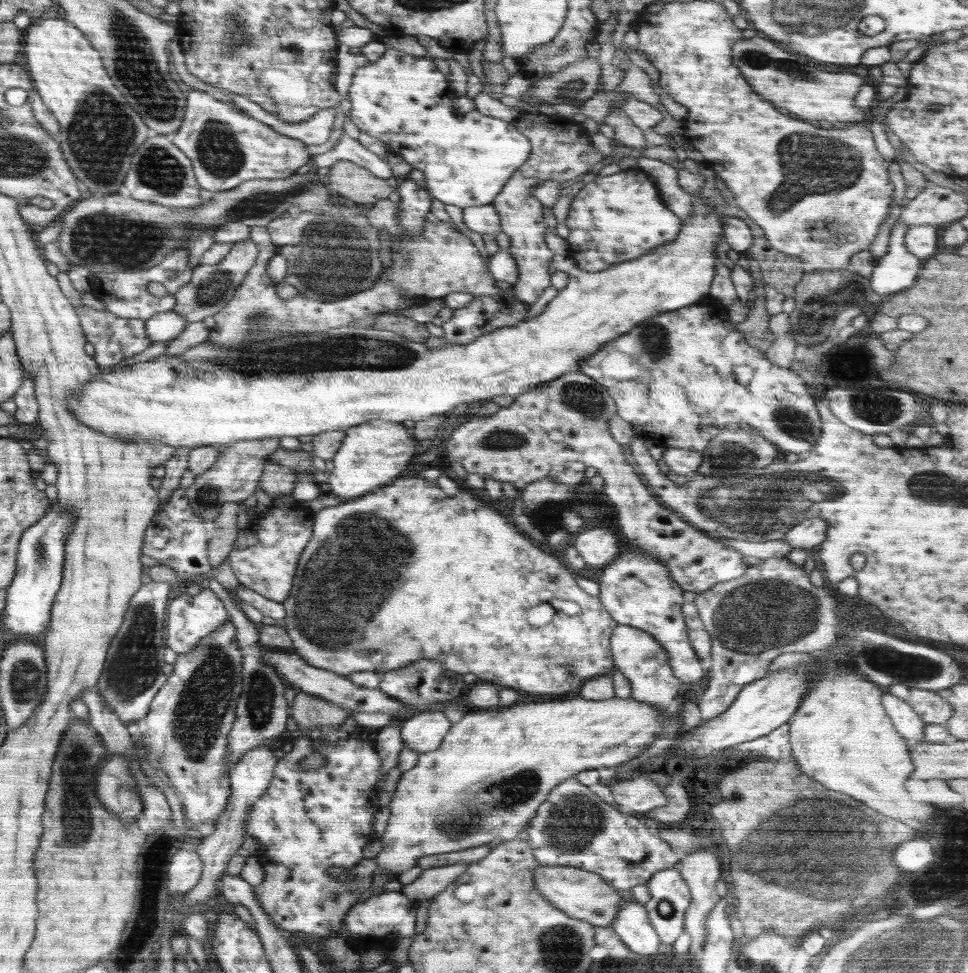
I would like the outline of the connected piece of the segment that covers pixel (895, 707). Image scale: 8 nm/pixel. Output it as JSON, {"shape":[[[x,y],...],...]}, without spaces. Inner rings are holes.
{"shape":[[[883,693],[881,701],[900,736],[906,740],[914,740],[916,743],[925,742],[924,726],[926,723],[914,712],[910,704],[890,693]]]}

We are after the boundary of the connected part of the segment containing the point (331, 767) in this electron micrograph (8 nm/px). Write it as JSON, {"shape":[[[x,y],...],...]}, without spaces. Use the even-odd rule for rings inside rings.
{"shape":[[[363,730],[355,731],[355,732],[353,732],[353,734],[350,734],[350,736],[346,737],[347,739],[340,739],[339,744],[336,746],[333,746],[331,743],[328,743],[326,741],[326,739],[318,738],[317,740],[315,740],[315,743],[313,743],[313,741],[310,740],[310,737],[302,736],[302,737],[298,738],[298,740],[296,740],[294,742],[294,750],[292,750],[288,754],[284,754],[284,756],[282,756],[281,760],[276,763],[276,767],[274,768],[274,771],[273,771],[273,780],[271,781],[271,785],[266,789],[266,792],[264,794],[262,794],[262,796],[260,796],[259,800],[255,802],[255,804],[253,805],[253,808],[251,809],[248,821],[246,821],[246,834],[249,834],[250,836],[253,836],[253,838],[256,838],[256,840],[258,840],[259,848],[258,848],[258,850],[256,850],[256,852],[254,852],[254,854],[256,855],[260,864],[264,867],[264,870],[266,871],[266,878],[265,878],[264,882],[262,882],[261,885],[259,885],[257,888],[255,888],[253,896],[254,896],[254,898],[258,899],[258,903],[260,903],[260,905],[262,905],[262,909],[264,909],[264,913],[266,913],[266,915],[270,916],[270,919],[272,919],[272,921],[274,921],[274,925],[276,925],[276,927],[278,927],[279,929],[282,929],[283,931],[288,930],[291,933],[304,932],[304,934],[310,934],[310,935],[318,936],[318,937],[331,934],[331,932],[338,932],[338,930],[341,926],[341,922],[342,922],[343,918],[346,916],[346,913],[350,910],[350,908],[352,908],[352,906],[354,906],[354,904],[356,904],[357,899],[361,896],[361,894],[356,891],[352,892],[352,888],[350,886],[348,886],[346,883],[342,883],[340,880],[336,880],[336,879],[332,878],[332,876],[327,874],[326,871],[328,870],[328,868],[330,868],[330,866],[340,866],[340,867],[346,868],[346,869],[352,869],[352,868],[356,867],[356,865],[358,865],[360,860],[362,860],[362,858],[364,858],[364,854],[363,854],[364,846],[366,846],[366,844],[368,844],[370,842],[374,842],[374,840],[377,839],[377,835],[373,831],[373,821],[375,819],[374,815],[381,808],[381,806],[378,802],[379,791],[377,788],[377,782],[381,782],[381,776],[385,776],[385,779],[386,779],[386,775],[381,774],[381,762],[382,761],[380,761],[378,759],[378,756],[376,755],[376,748],[374,745],[374,741],[372,739],[368,738],[366,736],[366,734],[364,734],[364,732],[365,731],[363,731]],[[315,749],[317,749],[317,750],[320,749],[320,753],[322,753],[325,756],[324,763],[326,764],[326,766],[320,768],[319,770],[303,770],[300,767],[300,761],[302,759],[306,759],[306,757],[308,755],[310,755],[310,753],[312,753]]]}

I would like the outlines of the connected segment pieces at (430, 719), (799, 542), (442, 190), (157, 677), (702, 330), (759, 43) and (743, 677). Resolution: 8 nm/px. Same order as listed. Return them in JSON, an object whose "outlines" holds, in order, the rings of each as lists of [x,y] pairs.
{"outlines":[[[[444,713],[416,714],[402,723],[403,749],[411,749],[416,755],[437,750],[450,727],[450,721]]],[[[812,517],[802,523],[794,526],[782,536],[782,540],[786,540],[793,548],[804,548],[811,550],[813,547],[818,547],[826,540],[826,528],[828,521],[820,517]]],[[[386,46],[380,60],[354,72],[347,92],[352,104],[351,121],[360,131],[385,142],[390,154],[401,156],[412,168],[422,171],[425,186],[433,199],[462,209],[490,205],[514,171],[526,162],[531,144],[512,126],[511,121],[482,114],[476,109],[460,115],[454,108],[456,94],[449,78],[450,75],[446,76],[438,70],[431,57],[412,56]]],[[[151,581],[142,584],[130,600],[125,622],[117,636],[114,636],[104,671],[96,684],[102,700],[108,702],[116,716],[126,725],[130,724],[130,721],[140,721],[148,715],[154,696],[167,679],[162,667],[165,665],[165,618],[170,588],[169,582]]],[[[708,298],[707,300],[699,301],[679,310],[666,311],[664,314],[652,317],[645,324],[640,324],[632,328],[627,334],[622,334],[615,338],[615,340],[606,342],[596,353],[584,357],[580,361],[580,372],[586,374],[586,376],[590,376],[590,378],[594,378],[596,382],[599,382],[609,390],[609,394],[612,396],[613,402],[617,407],[617,415],[631,424],[634,434],[642,436],[645,439],[654,439],[662,446],[702,452],[713,439],[712,436],[715,438],[717,435],[722,434],[722,430],[726,424],[730,424],[730,422],[746,422],[752,429],[762,432],[762,436],[766,436],[766,440],[774,442],[774,445],[778,446],[780,452],[800,454],[800,452],[812,450],[812,447],[816,445],[816,441],[822,435],[822,420],[820,420],[820,414],[818,414],[815,406],[815,398],[812,396],[807,384],[796,372],[792,372],[789,368],[780,368],[770,363],[764,351],[760,351],[748,344],[744,334],[737,329],[737,325],[727,318],[727,310],[722,308],[721,311],[724,313],[722,316],[721,311],[716,310],[716,308],[713,305],[713,301]]],[[[755,36],[742,38],[732,46],[733,64],[738,66],[740,75],[752,85],[762,99],[769,100],[777,108],[786,108],[790,115],[814,124],[814,126],[842,126],[846,124],[868,122],[869,111],[862,110],[854,105],[854,97],[858,94],[862,84],[861,77],[848,70],[831,71],[830,66],[822,66],[810,57],[786,49],[772,39],[766,40]]],[[[784,555],[760,559],[759,564],[748,565],[740,577],[719,582],[698,593],[693,603],[711,640],[708,688],[696,698],[703,720],[712,720],[726,712],[726,708],[732,706],[742,687],[766,675],[769,664],[777,656],[786,652],[815,653],[825,650],[826,647],[830,648],[840,628],[838,600],[832,593],[832,586],[826,583],[822,587],[812,586],[804,566],[798,567]]]]}

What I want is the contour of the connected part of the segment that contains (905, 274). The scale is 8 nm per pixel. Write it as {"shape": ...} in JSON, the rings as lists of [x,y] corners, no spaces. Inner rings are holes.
{"shape":[[[896,221],[891,228],[889,249],[874,267],[870,289],[878,295],[888,296],[911,288],[917,282],[924,261],[908,251],[904,245],[904,234],[908,223]]]}

